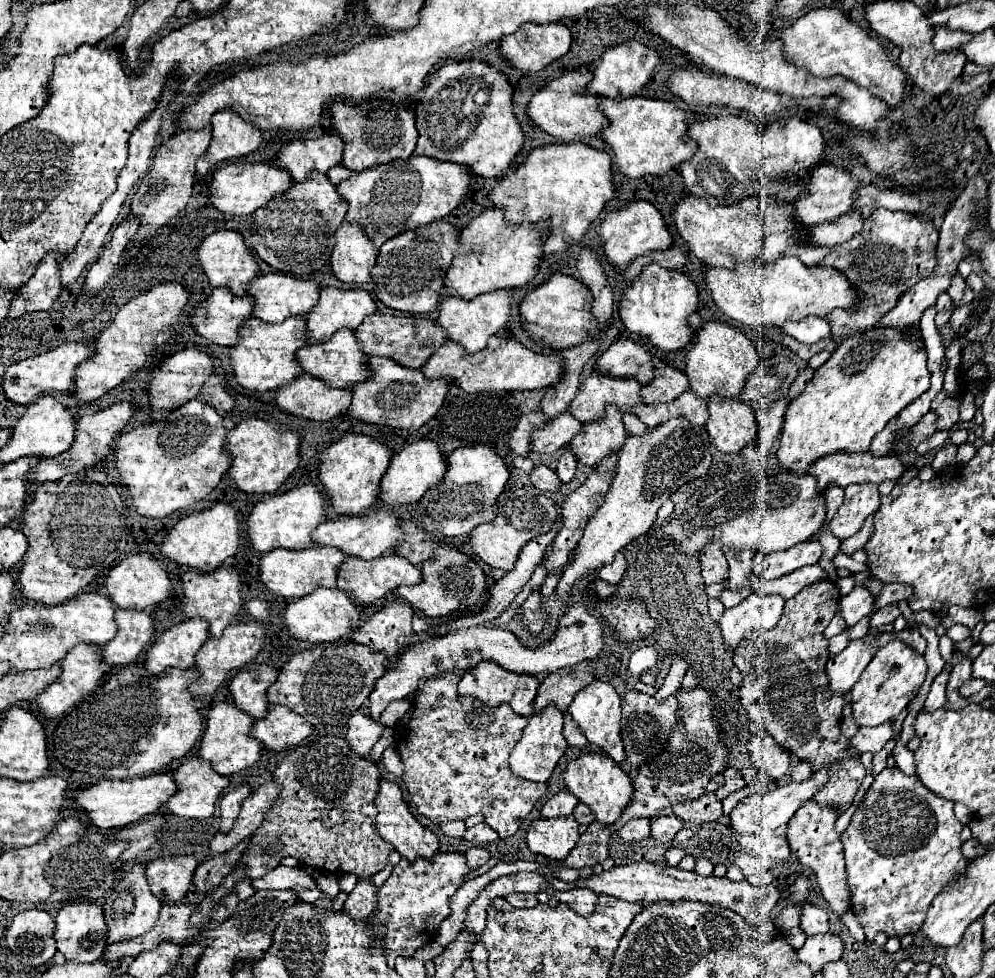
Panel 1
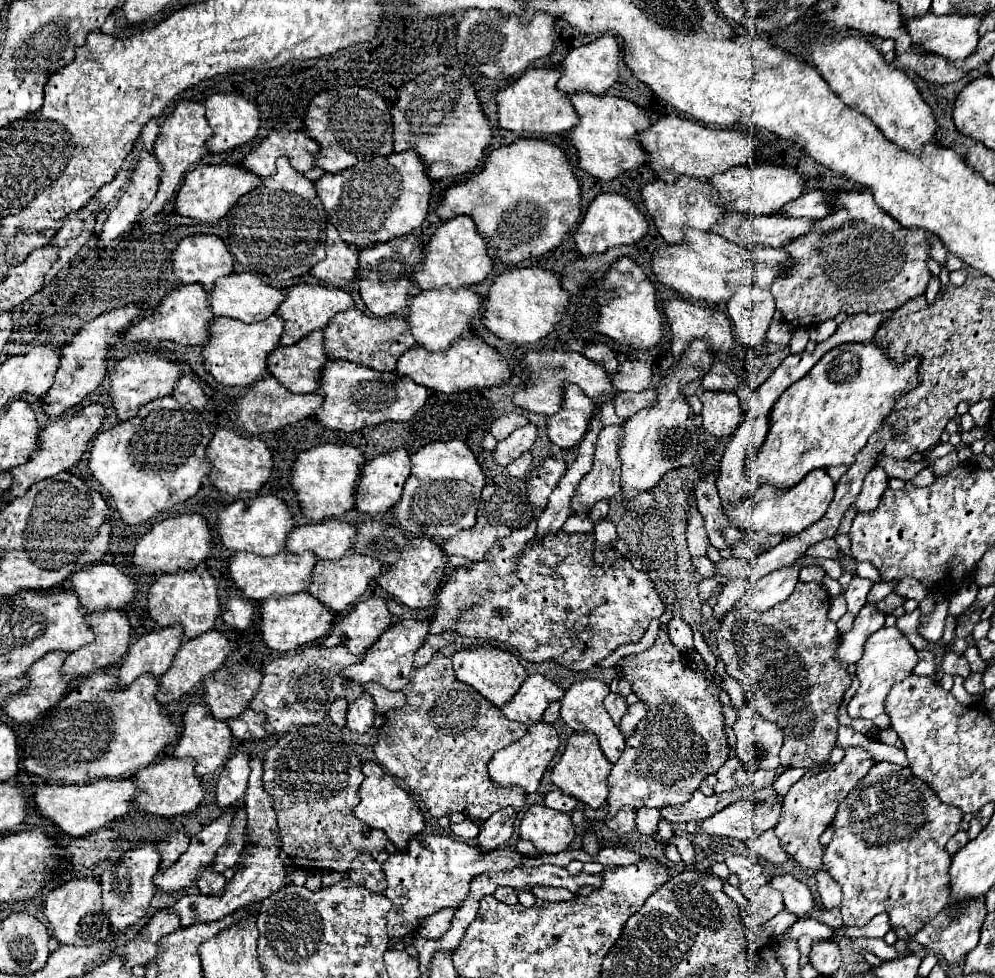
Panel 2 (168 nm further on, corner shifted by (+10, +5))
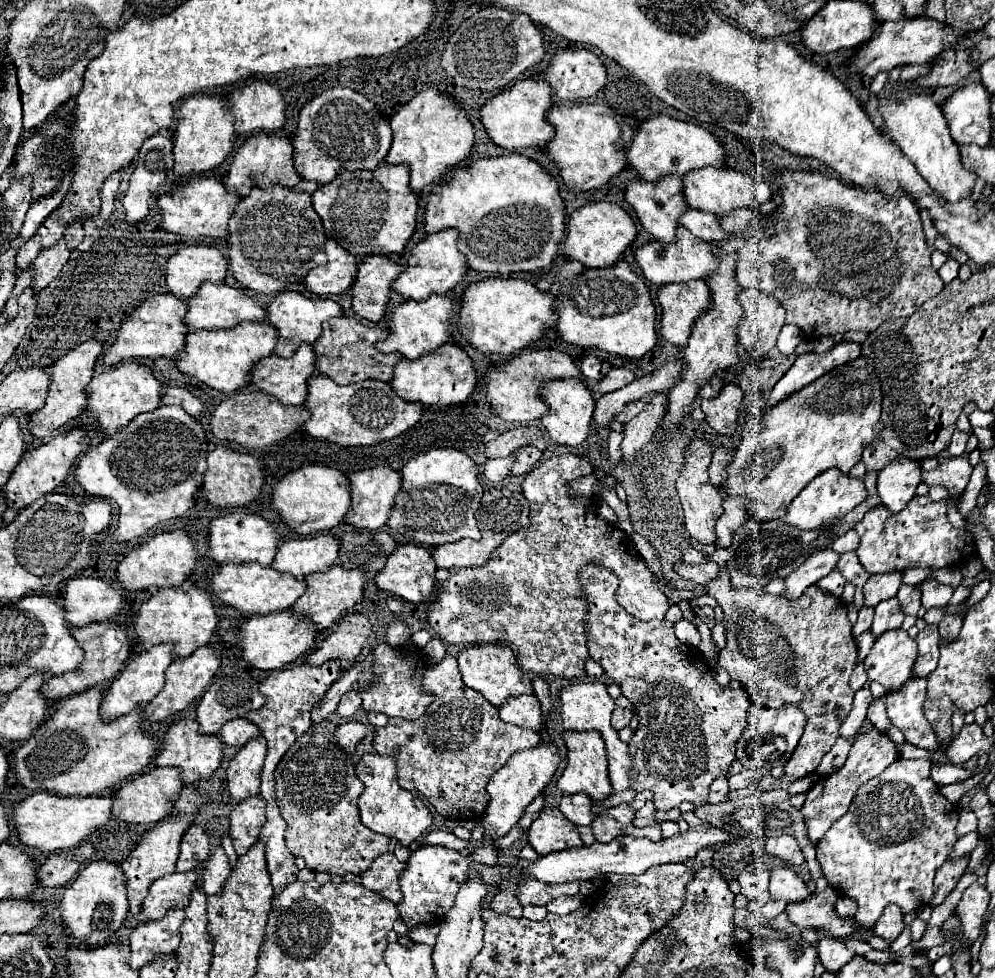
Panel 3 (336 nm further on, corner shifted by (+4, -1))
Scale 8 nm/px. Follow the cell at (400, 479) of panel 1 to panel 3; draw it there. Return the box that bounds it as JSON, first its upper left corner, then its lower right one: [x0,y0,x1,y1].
[344,467,402,531]

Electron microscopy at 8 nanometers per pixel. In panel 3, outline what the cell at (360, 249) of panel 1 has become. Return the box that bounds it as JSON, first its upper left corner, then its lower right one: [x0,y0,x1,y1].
[304,239,356,297]

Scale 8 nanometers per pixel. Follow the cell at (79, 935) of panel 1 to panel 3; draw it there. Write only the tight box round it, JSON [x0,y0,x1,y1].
[60,861,128,945]

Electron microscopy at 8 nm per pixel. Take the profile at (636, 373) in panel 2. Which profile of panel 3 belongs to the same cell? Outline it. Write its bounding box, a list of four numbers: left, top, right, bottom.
[592,367,636,395]

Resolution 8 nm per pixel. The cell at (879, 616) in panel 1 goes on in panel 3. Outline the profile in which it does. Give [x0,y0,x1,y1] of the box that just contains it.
[896,585,922,617]

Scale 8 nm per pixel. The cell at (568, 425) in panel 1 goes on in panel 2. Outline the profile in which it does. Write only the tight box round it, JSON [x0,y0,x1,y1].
[494,423,538,465]

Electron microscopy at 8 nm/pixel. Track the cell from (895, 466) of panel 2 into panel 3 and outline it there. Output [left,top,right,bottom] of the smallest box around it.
[922,455,972,495]

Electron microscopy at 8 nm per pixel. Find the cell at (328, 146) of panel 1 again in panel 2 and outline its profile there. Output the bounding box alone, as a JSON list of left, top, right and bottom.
[242,131,318,177]

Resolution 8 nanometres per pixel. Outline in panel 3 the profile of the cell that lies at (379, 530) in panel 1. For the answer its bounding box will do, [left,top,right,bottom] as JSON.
[272,535,340,579]

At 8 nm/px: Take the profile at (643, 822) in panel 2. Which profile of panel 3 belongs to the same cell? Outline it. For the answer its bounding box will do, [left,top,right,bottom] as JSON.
[634,801,656,827]

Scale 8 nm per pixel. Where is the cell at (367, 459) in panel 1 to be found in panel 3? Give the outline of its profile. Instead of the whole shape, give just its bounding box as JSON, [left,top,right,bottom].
[272,465,350,535]

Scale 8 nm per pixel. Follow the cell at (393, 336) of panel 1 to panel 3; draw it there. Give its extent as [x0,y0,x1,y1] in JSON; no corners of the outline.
[312,315,402,385]

